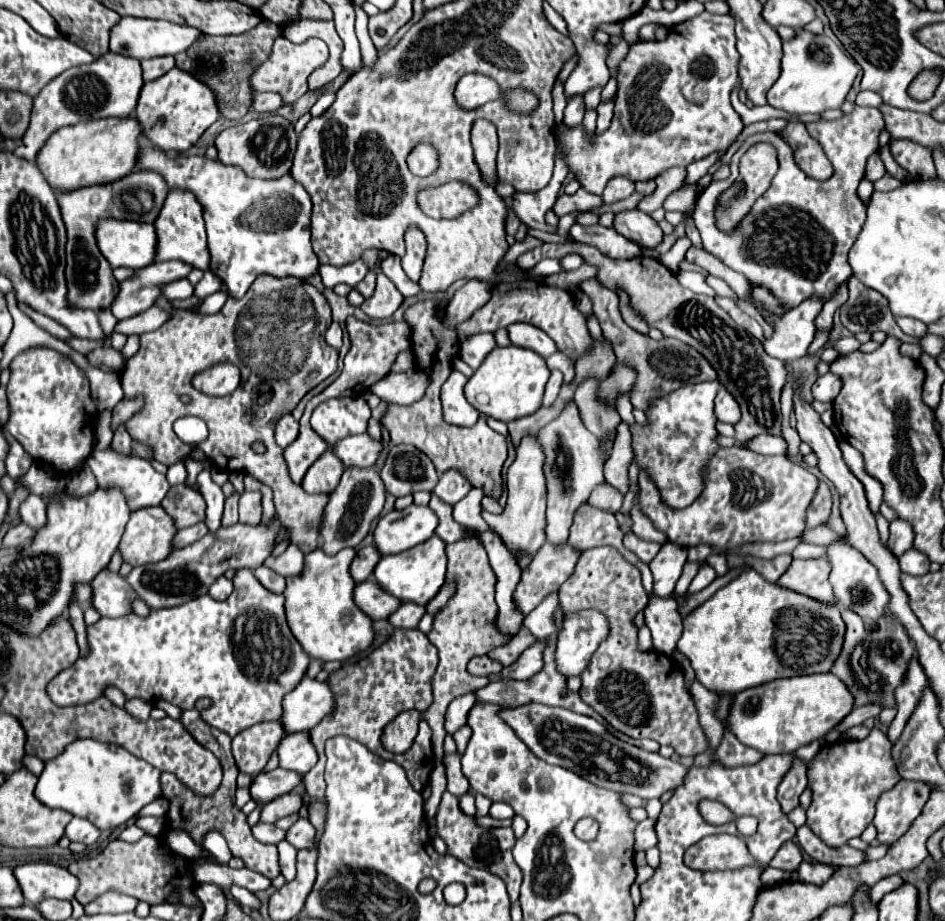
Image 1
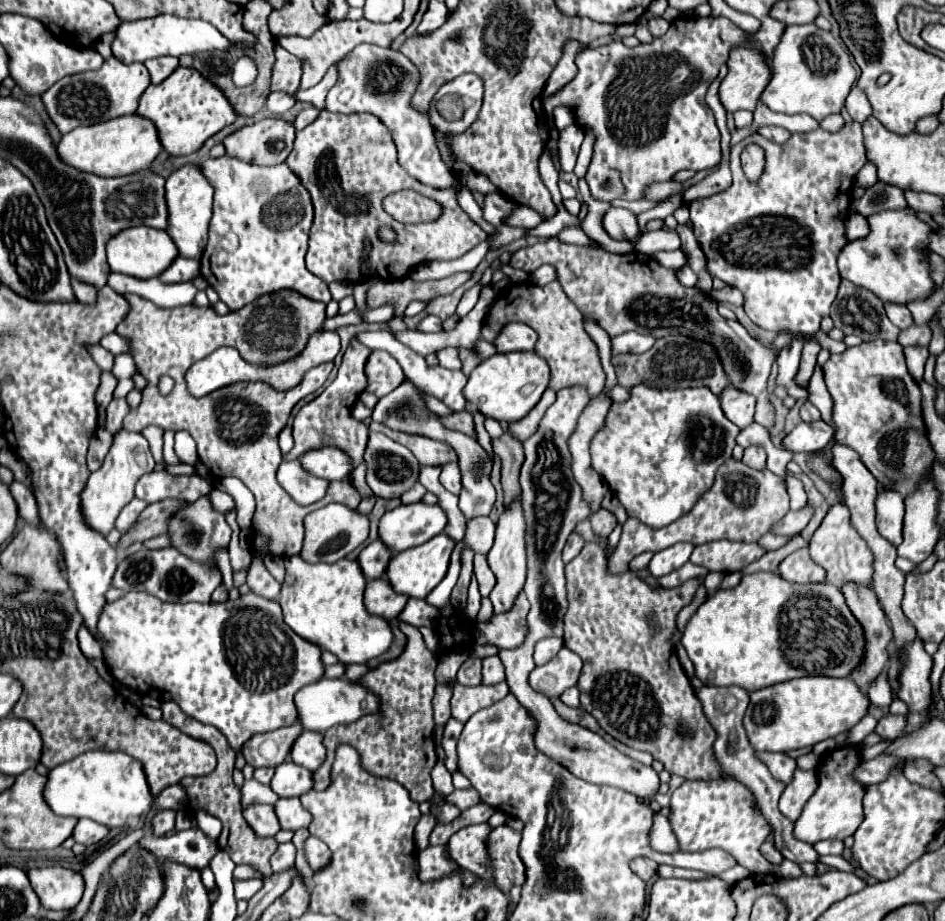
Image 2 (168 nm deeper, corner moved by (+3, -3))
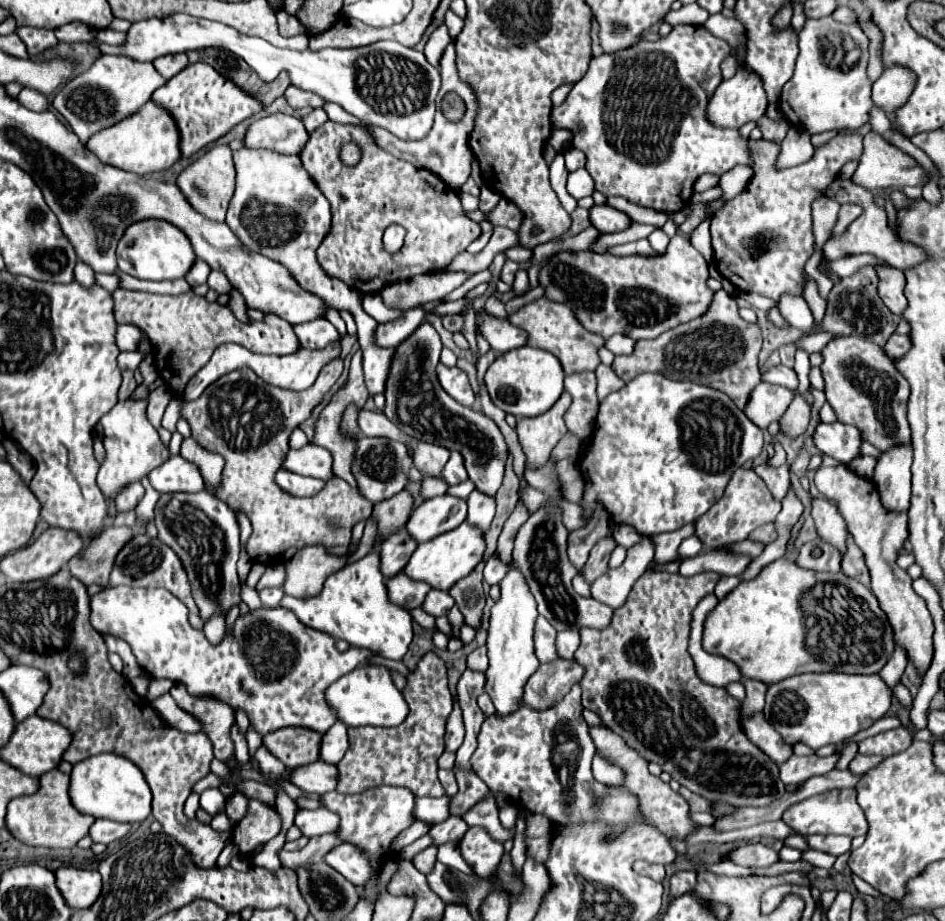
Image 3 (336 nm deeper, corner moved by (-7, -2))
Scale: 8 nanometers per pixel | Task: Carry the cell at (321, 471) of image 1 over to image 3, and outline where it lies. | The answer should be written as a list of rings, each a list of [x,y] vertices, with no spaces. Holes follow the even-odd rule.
[[[279,469],[279,473],[275,473],[275,483],[289,495],[295,497],[311,497],[315,493],[319,493],[325,485],[325,481],[319,481],[315,477],[303,477],[303,475],[295,475],[287,469]]]

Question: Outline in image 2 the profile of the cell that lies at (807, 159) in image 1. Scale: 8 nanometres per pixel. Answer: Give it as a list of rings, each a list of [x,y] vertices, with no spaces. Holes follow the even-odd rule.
[[[763,126],[759,128],[759,134],[763,134],[765,138],[781,144],[781,142],[787,142],[791,138],[791,132],[785,130],[785,128],[779,128],[779,126]]]

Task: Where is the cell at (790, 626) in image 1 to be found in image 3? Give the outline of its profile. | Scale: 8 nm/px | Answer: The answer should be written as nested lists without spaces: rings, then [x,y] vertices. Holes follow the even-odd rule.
[[[781,557],[763,567],[755,579],[741,581],[723,601],[717,603],[705,621],[703,647],[709,653],[723,655],[737,663],[743,677],[771,685],[799,673],[879,673],[895,649],[895,639],[887,615],[881,611],[877,597],[867,585],[859,585],[859,581],[841,571],[815,573]]]

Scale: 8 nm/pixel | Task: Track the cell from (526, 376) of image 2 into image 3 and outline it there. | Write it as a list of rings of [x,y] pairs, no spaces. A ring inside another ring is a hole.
[[[529,345],[499,355],[485,373],[485,385],[491,401],[515,417],[535,417],[549,411],[563,393],[563,369],[561,363],[543,349]]]

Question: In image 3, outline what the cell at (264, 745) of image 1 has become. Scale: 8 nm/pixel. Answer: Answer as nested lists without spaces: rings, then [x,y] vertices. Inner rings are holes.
[[[291,727],[291,729],[279,729],[271,731],[263,737],[263,745],[271,749],[271,753],[283,761],[287,769],[303,767],[319,759],[319,741],[321,733],[315,733],[313,729],[303,727]]]

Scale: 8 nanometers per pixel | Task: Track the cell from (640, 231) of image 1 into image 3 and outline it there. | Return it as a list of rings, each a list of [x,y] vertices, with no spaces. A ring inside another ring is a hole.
[[[593,205],[589,211],[589,221],[599,233],[617,233],[631,225],[631,219],[625,213],[609,205]]]

